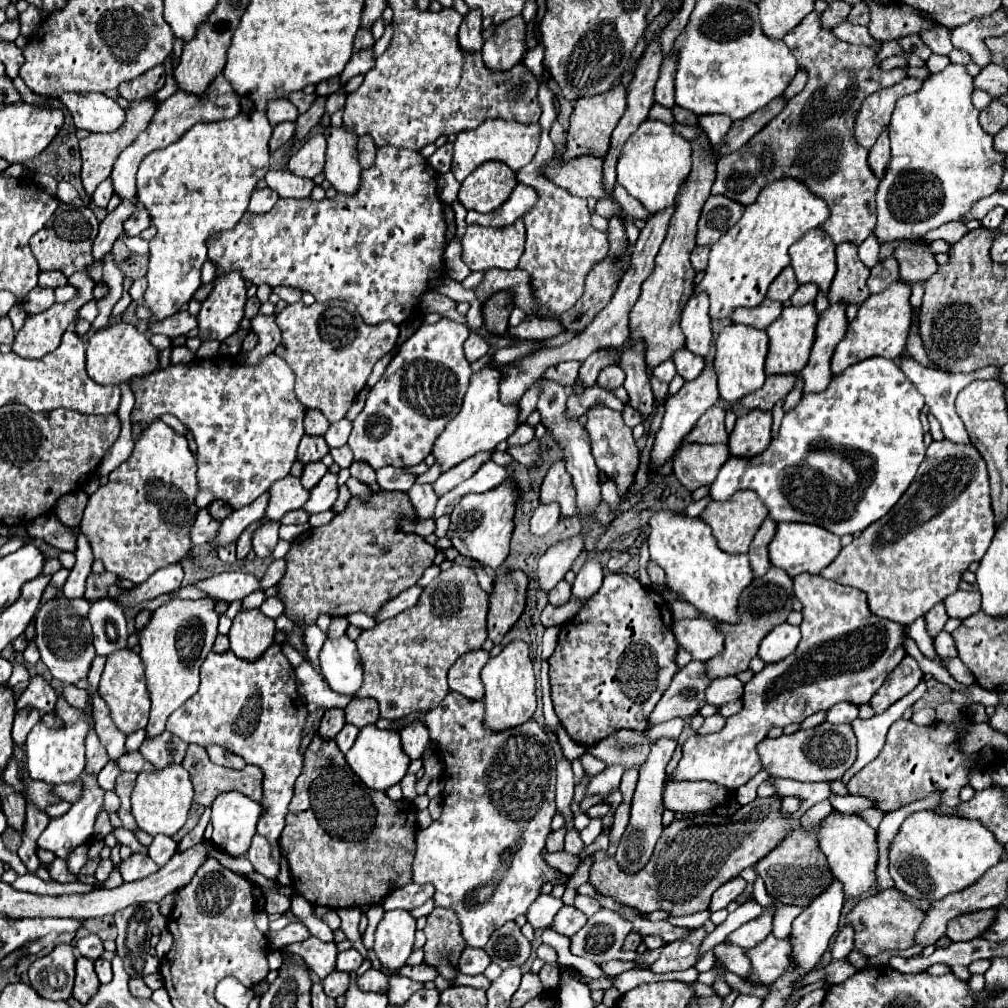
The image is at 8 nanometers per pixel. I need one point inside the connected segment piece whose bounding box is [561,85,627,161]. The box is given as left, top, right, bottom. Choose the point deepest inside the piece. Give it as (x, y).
(594, 118)

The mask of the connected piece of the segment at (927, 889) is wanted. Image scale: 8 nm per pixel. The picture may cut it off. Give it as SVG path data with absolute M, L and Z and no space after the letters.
M919 811L909 815L899 833L893 839L891 851L889 851L889 871L895 881L895 887L909 895L911 899L927 899L927 901L937 901L943 899L945 895L963 891L965 887L973 885L977 879L985 875L987 869L997 865L1003 855L1003 845L993 837L989 829L981 821L973 819L961 819L961 817L949 817L949 815L937 815L933 811Z

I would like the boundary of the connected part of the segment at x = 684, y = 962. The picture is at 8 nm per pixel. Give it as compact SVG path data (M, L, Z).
M693 929L685 939L677 939L663 947L659 959L651 965L653 973L671 973L671 971L685 971L693 967L699 959L699 947L707 937L705 929Z

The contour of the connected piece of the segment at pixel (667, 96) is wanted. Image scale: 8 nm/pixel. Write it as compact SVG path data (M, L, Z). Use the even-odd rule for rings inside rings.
M665 55L663 67L661 67L661 75L659 81L655 85L655 101L667 109L673 109L675 99L673 99L673 69L675 69L675 61L673 55Z

